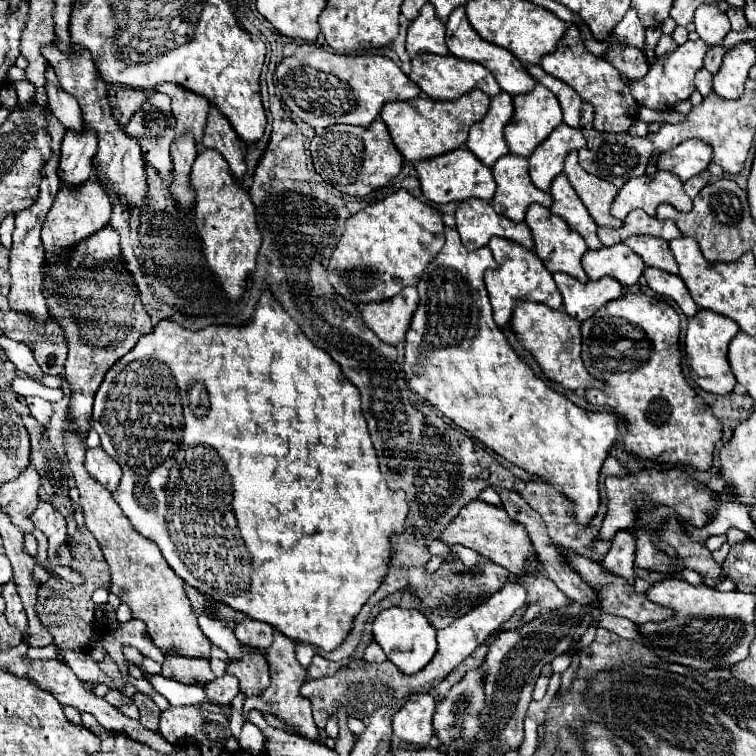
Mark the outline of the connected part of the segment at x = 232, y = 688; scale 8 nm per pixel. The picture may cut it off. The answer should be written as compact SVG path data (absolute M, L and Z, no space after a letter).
M230 674L212 680L210 684L206 684L204 690L206 690L206 698L208 698L210 702L222 704L222 706L224 706L224 704L230 704L230 702L236 698L236 694L240 692L240 688L238 688L238 678L230 676Z

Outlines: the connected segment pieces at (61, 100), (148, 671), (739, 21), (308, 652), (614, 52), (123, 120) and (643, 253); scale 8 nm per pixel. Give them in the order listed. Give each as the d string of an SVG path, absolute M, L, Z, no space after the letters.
M50 82L46 84L46 92L48 92L48 106L52 114L64 124L64 128L72 132L82 130L82 114L74 96L66 94L60 86L50 84Z
M144 658L144 660L138 664L138 668L140 668L142 674L146 674L146 676L154 676L154 674L160 674L162 672L161 664L154 662L154 660L150 658Z
M730 8L728 12L728 18L730 18L730 22L732 22L732 30L736 30L736 32L742 32L742 30L746 30L748 28L748 22L746 22L746 16L744 16L744 12L740 10L740 8Z
M296 644L296 660L306 668L314 656L314 648L310 644Z
M612 42L604 58L614 68L618 68L620 74L626 76L630 82L646 76L646 72L648 72L648 62L646 62L644 52L640 52L638 48L632 48L632 46L626 46L626 48L622 46L620 48L616 42Z
M108 86L108 100L110 100L114 120L118 120L118 124L126 128L130 118L146 102L146 92L124 88L124 86Z
M630 236L624 240L624 244L630 250L634 250L644 260L646 266L654 266L664 272L678 274L678 264L670 254L666 240L654 238L654 236Z

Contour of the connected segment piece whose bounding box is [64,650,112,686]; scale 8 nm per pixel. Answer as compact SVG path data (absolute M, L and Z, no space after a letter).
M68 650L64 654L64 662L72 668L72 672L80 680L94 680L94 682L102 682L102 684L108 684L108 686L112 684L112 680L108 676L104 676L104 672L90 658L88 652L72 652L72 650Z

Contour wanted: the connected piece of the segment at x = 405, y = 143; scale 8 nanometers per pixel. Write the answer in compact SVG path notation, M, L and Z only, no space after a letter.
M472 90L454 102L440 102L440 100L436 102L420 94L406 102L388 102L382 108L380 116L388 126L388 132L398 152L410 162L420 162L462 148L466 144L470 126L486 116L488 106L490 106L490 98L480 90Z

